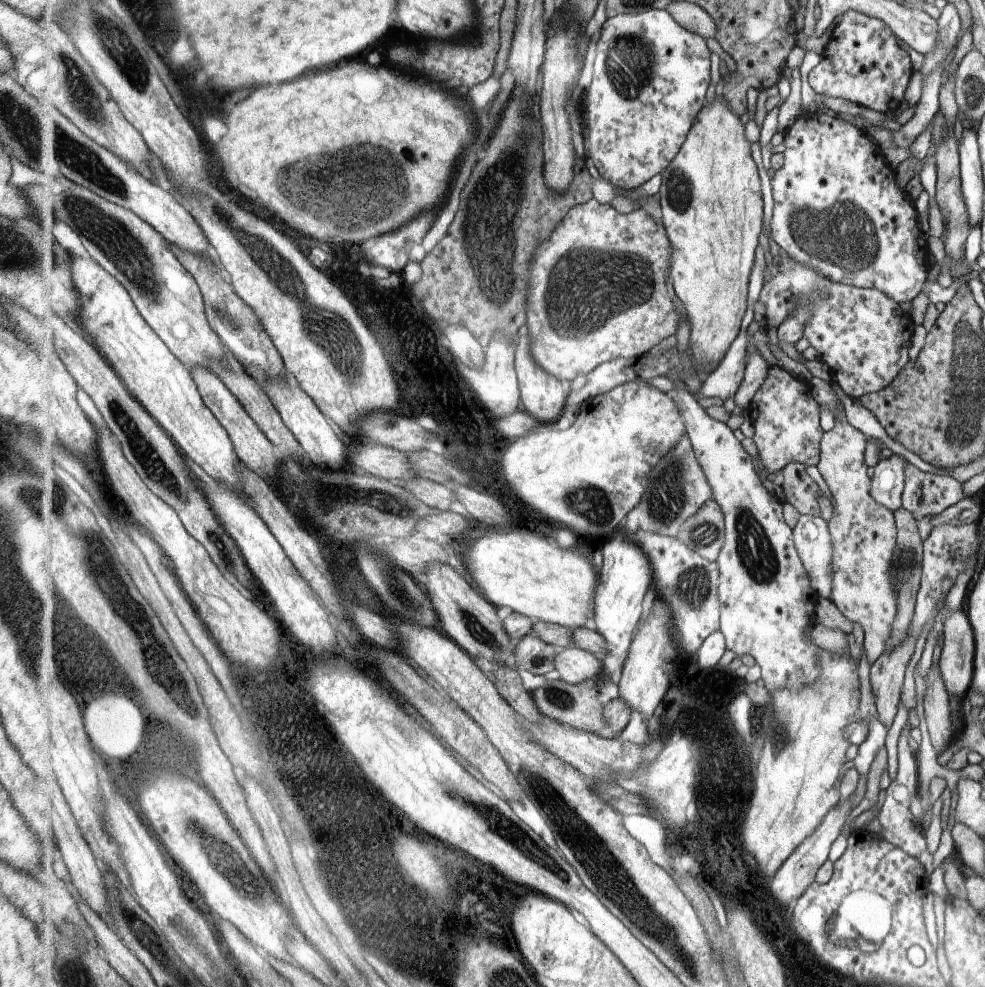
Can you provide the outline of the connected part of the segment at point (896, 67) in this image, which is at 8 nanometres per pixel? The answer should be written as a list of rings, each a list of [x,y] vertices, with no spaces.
[[[846,12],[832,31],[830,41],[818,65],[810,70],[811,86],[829,98],[845,98],[862,107],[879,112],[895,112],[903,100],[911,66],[905,50],[895,42],[887,24],[862,12]]]

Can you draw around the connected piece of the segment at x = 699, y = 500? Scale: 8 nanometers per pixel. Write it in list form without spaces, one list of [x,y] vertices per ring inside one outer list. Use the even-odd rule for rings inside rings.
[[[683,436],[683,440],[651,472],[650,487],[647,488],[646,495],[639,502],[639,506],[627,514],[624,528],[633,533],[647,531],[679,537],[683,524],[691,516],[695,516],[695,513],[699,512],[708,500],[713,499],[713,496],[710,480],[695,454],[691,439]]]

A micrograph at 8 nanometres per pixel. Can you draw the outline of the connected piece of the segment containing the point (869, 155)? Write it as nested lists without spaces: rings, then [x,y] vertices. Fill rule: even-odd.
[[[823,113],[818,118],[807,118],[807,116],[799,116],[792,126],[784,134],[783,146],[785,151],[785,164],[777,170],[776,177],[772,182],[773,188],[773,220],[771,220],[771,235],[773,239],[783,248],[784,252],[791,258],[807,264],[809,268],[821,272],[823,276],[827,276],[832,281],[838,283],[850,284],[861,288],[878,288],[881,292],[885,292],[891,300],[897,302],[909,302],[917,296],[917,292],[922,289],[923,278],[925,278],[925,258],[927,258],[927,240],[923,236],[923,232],[917,228],[917,214],[911,206],[909,195],[907,198],[903,196],[903,192],[895,186],[895,176],[893,170],[887,166],[885,156],[873,140],[863,129],[857,125],[848,123],[847,121],[831,117]]]

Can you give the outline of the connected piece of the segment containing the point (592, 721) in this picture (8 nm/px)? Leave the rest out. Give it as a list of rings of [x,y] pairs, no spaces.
[[[549,680],[545,686],[533,690],[533,698],[537,708],[545,714],[558,720],[561,724],[567,724],[573,728],[598,733],[599,730],[609,728],[609,722],[605,718],[605,707],[599,702],[599,692],[595,683],[571,684],[563,680]]]

